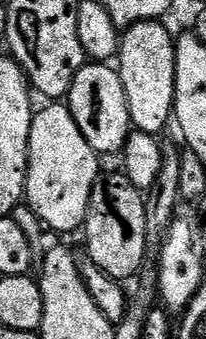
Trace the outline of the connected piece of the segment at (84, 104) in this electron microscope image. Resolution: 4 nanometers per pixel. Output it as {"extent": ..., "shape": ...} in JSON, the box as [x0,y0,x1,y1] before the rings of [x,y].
{"extent":[68,64,132,155],"shape":[[[87,64],[76,72],[68,95],[68,105],[84,140],[92,144],[98,155],[121,155],[128,136],[132,133],[132,123],[128,112],[128,100],[124,96],[124,84],[117,69],[110,64]]]}

